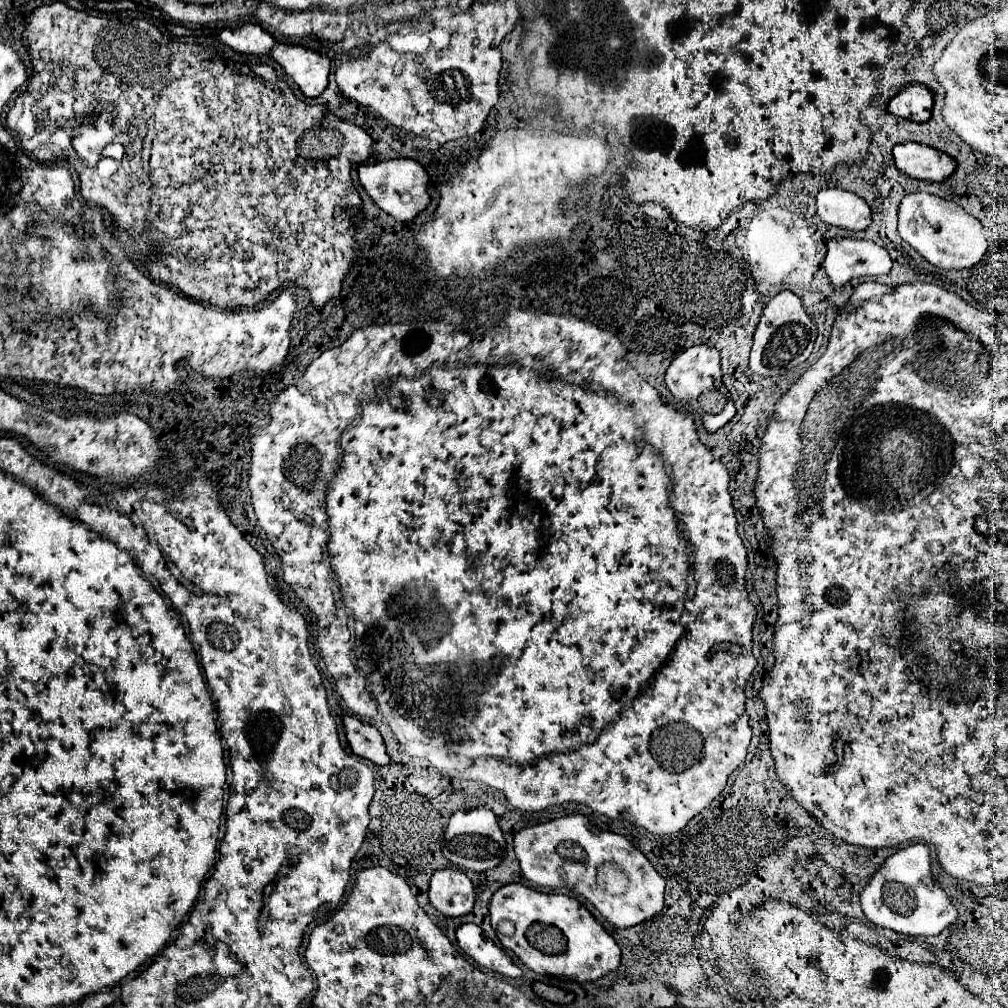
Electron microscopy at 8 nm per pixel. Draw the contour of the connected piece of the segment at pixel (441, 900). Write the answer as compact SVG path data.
M436 870L430 880L430 902L446 916L464 916L474 906L474 886L462 870Z

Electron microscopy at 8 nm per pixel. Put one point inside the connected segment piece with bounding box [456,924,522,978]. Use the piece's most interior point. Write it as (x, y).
(471, 939)

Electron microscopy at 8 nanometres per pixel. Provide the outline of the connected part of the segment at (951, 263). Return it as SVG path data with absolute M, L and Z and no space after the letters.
M926 192L908 194L898 210L900 238L906 240L930 264L944 270L962 270L978 264L988 250L988 240L982 232L980 220L970 216L962 206Z

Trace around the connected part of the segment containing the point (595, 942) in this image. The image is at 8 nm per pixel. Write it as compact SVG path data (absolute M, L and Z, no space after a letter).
M506 884L500 890L494 892L490 900L490 922L492 928L498 928L498 922L510 920L516 926L514 936L504 936L496 932L498 940L506 950L512 950L530 970L538 974L548 974L548 976L566 976L576 982L594 982L608 972L616 970L620 964L620 948L616 940L596 922L596 918L576 900L564 894L542 894L536 892L524 884Z

